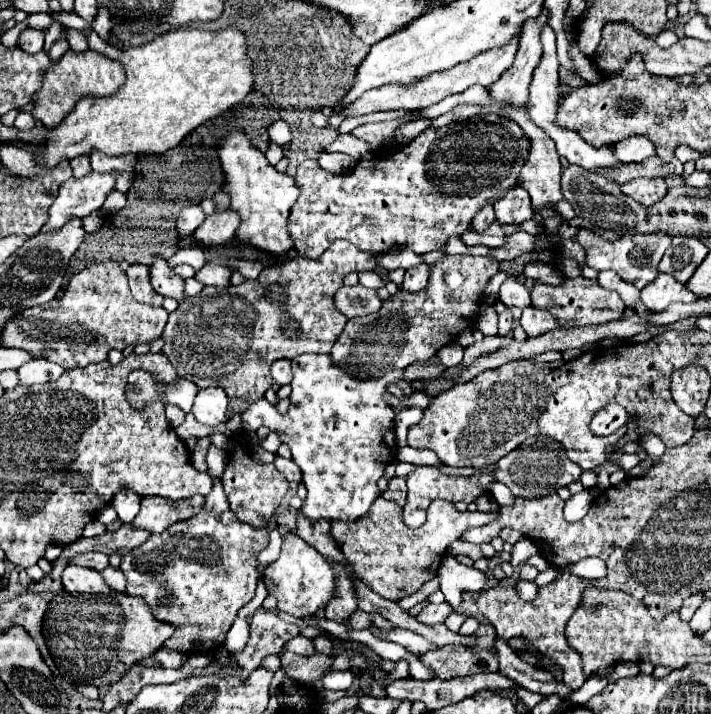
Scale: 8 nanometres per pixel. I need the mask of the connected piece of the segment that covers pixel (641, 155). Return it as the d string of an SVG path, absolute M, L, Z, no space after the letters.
M630 137L630 139L614 145L614 155L624 165L642 163L654 155L654 145L650 145L650 141L646 141L646 137Z

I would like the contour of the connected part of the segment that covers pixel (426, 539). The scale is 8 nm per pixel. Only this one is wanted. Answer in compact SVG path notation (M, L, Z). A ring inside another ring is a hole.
M378 497L370 507L370 513L362 521L342 525L342 521L332 521L332 533L338 541L348 565L384 599L402 599L416 593L426 581L438 575L438 567L446 549L464 531L496 521L500 511L456 511L450 501L434 501L428 509L428 519L422 527L410 529L402 521L402 507L394 501Z

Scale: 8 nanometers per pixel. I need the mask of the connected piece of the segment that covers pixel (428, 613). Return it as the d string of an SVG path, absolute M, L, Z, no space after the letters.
M444 601L442 605L428 605L420 615L418 621L424 625L436 625L436 623L444 623L446 617L450 615L450 605Z

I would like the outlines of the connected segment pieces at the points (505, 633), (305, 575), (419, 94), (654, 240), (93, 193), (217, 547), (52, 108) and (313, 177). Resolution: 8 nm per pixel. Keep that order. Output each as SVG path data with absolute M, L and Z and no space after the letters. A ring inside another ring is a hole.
M564 573L558 581L546 585L546 587L540 587L538 597L534 601L530 601L530 603L524 603L518 597L514 587L498 585L494 589L482 591L478 595L476 605L478 605L478 611L494 625L496 635L502 641L508 641L512 637L524 637L544 657L548 657L550 661L558 663L564 669L564 683L566 685L570 685L572 689L580 689L584 685L584 681L588 679L588 675L582 669L580 653L576 649L570 649L570 645L566 641L566 623L574 615L578 605L582 603L584 591L586 591L584 581L580 577Z
M294 533L284 535L280 559L266 567L266 573L262 579L266 583L268 593L278 599L278 609L294 617L300 617L300 619L314 615L318 609L326 607L330 599L336 597L334 595L336 593L334 569L328 565L328 561L318 551L314 551L314 547L310 547L306 541L302 541Z
M518 39L510 41L508 47L502 47L502 49L490 49L478 57L474 57L472 61L468 63L462 63L462 65L456 65L454 69L448 69L446 73L436 73L434 77L426 77L426 81L418 81L418 85L408 85L406 89L396 89L396 85L384 85L382 89L372 89L370 93L364 93L354 105L360 107L364 105L366 113L372 113L372 111L388 111L388 109L424 109L428 105L434 105L438 101L442 101L444 97L448 95L454 95L454 93L462 93L466 91L470 85L492 85L494 81L498 81L498 77L512 65L514 61L514 53L516 53L516 47L518 47ZM376 97L378 101L382 101L382 105L376 105ZM382 107L382 109L380 109Z
M580 229L580 233L574 237L576 243L580 243L586 249L586 263L596 269L612 269L618 273L618 277L638 289L644 289L648 283L652 283L658 277L658 263L664 255L664 251L670 247L672 237L668 233L656 233L656 235L624 235L618 241L606 241L598 237L594 231Z
M90 173L82 179L68 179L60 191L52 207L48 209L48 221L40 229L40 233L58 231L66 221L70 219L84 219L92 211L100 209L106 201L106 195L114 189L118 173L102 175L102 173Z
M216 481L212 493L206 495L206 505L198 515L172 525L166 533L152 533L144 545L122 557L120 569L128 579L126 593L142 597L150 605L156 619L176 625L176 633L166 641L166 647L174 647L184 653L190 653L196 647L214 649L226 639L236 613L254 597L256 583L260 579L256 571L256 557L266 545L268 531L242 523L228 507L222 483Z
M86 49L82 53L66 51L64 57L56 63L50 63L42 75L42 87L36 91L32 103L34 103L34 119L42 121L48 129L62 123L62 119L74 109L76 101L82 95L110 95L114 93L124 81L124 69L118 65L118 61L108 59L92 49Z
M480 115L472 121L452 123L442 129L422 131L410 145L396 149L398 153L380 153L370 161L360 161L354 171L332 175L326 173L318 161L304 161L298 167L296 183L300 197L294 203L288 219L288 231L294 239L294 249L302 257L316 259L332 241L346 239L360 251L384 253L390 247L402 245L416 253L428 253L442 249L450 235L462 235L472 217L482 205L494 203L502 193L510 191L518 183L518 173L526 161L526 135L518 125L494 115Z

